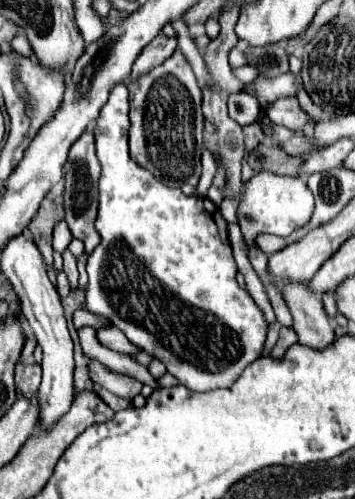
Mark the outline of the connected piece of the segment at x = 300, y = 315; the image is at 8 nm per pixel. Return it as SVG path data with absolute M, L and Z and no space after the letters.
M308 282L288 284L288 288L284 288L284 300L294 318L292 328L298 334L300 344L324 348L334 340L334 328L324 312L320 298L308 292Z

